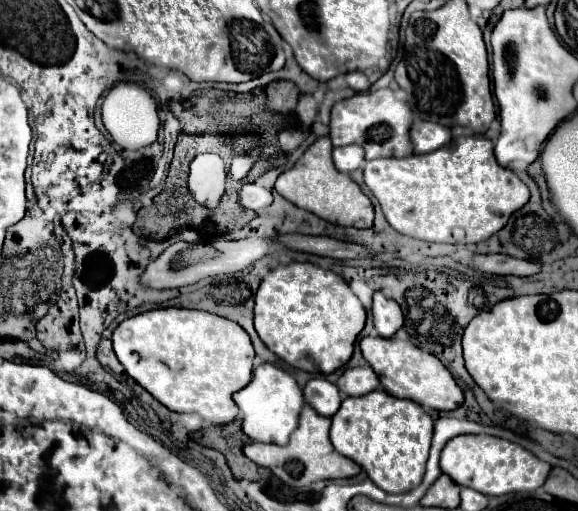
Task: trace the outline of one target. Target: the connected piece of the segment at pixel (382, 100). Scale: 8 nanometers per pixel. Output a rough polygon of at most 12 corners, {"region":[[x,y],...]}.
{"region":[[392,89],[332,107],[330,139],[366,161],[412,153],[414,115]]}

